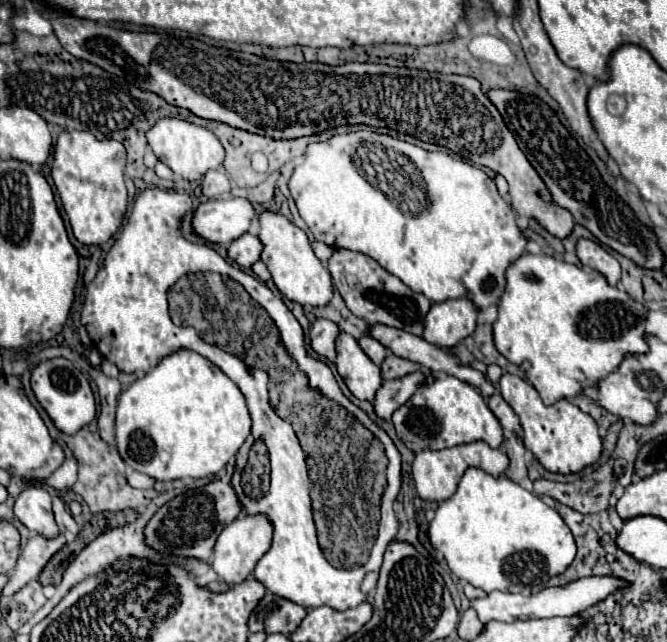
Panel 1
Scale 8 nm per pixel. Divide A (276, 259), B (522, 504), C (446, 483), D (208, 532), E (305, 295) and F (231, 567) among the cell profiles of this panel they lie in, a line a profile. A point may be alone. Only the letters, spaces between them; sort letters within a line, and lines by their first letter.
A E
B
C
D
F

